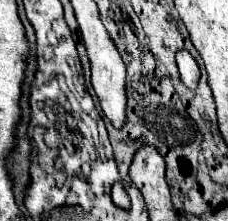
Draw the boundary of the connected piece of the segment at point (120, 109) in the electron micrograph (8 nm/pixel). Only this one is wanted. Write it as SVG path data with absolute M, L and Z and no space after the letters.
M91 20L91 26L79 26L81 36L87 46L87 54L91 60L91 86L99 98L103 114L113 122L115 128L123 128L127 120L127 66L117 52L115 42L111 40L109 32L105 30L101 20Z

